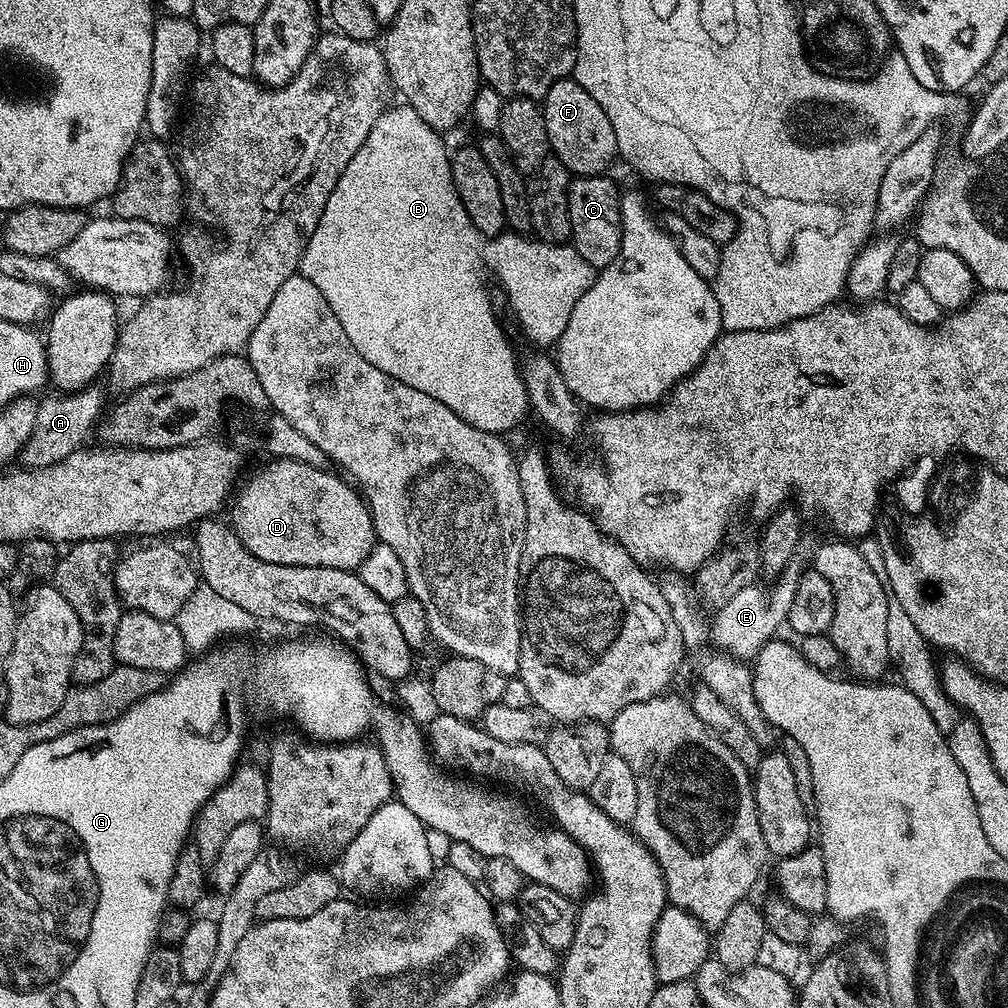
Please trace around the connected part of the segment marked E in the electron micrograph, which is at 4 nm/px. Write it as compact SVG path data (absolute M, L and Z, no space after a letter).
M791 563L775 579L774 588L770 591L760 584L751 584L741 593L734 594L724 607L715 611L710 626L710 638L713 645L720 646L721 651L735 659L752 660L760 652L762 646L773 639L776 630L788 620L790 607L793 606L794 594L800 584L801 568Z

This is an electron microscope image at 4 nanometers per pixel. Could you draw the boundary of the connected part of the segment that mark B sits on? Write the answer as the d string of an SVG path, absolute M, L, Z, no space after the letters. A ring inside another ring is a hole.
M403 102L397 104L397 108L389 107L385 110L377 118L373 128L373 133L380 140L380 160L378 160L380 164L376 164L376 186L368 186L364 192L366 196L360 194L360 200L356 204L354 204L354 200L352 200L352 206L348 204L348 210L352 208L352 216L348 216L348 218L336 218L336 210L340 210L340 216L344 216L346 206L342 206L342 204L326 206L326 210L322 210L322 218L318 218L318 226L314 230L314 234L310 234L310 242L300 259L299 275L310 278L310 282L314 282L314 286L318 286L322 298L326 298L326 302L330 302L330 310L334 310L334 318L338 318L338 322L342 322L342 330L346 330L346 338L350 338L354 350L358 350L358 354L362 354L362 358L366 358L370 362L370 366L378 366L378 370L382 370L382 374L390 374L390 378L394 378L398 382L406 382L406 386L414 386L414 390L422 390L422 394L430 394L430 398L438 398L438 402L442 402L442 406L450 406L450 410L454 410L454 414L458 414L458 418L462 418L462 422L470 422L470 426L474 426L478 430L508 434L511 428L516 428L523 422L524 415L529 415L530 405L524 378L518 367L518 356L516 360L507 338L504 337L503 330L496 325L496 316L492 313L492 300L488 297L483 282L480 281L480 267L485 264L500 279L500 284L504 287L505 294L508 295L508 304L516 311L516 320L524 327L525 334L534 343L548 344L548 346L555 345L556 341L560 339L562 330L566 330L566 322L570 318L574 306L578 306L578 298L582 298L582 294L586 294L586 290L590 290L593 282L596 281L597 269L591 268L586 262L586 258L582 258L582 254L578 254L576 249L568 244L547 244L542 239L529 238L527 235L517 234L511 230L505 230L500 235L491 238L483 236L470 222L464 209L464 203L458 198L456 187L452 181L450 152L449 149L444 149L444 144L440 141L443 140L441 133L426 122L422 122L418 110L414 110L409 104Z

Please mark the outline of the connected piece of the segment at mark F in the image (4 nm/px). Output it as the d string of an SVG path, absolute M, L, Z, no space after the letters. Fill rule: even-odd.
M565 78L554 82L542 101L546 134L551 155L564 163L573 177L602 176L609 171L612 163L617 163L614 126L606 118L606 110L582 90L575 78Z

